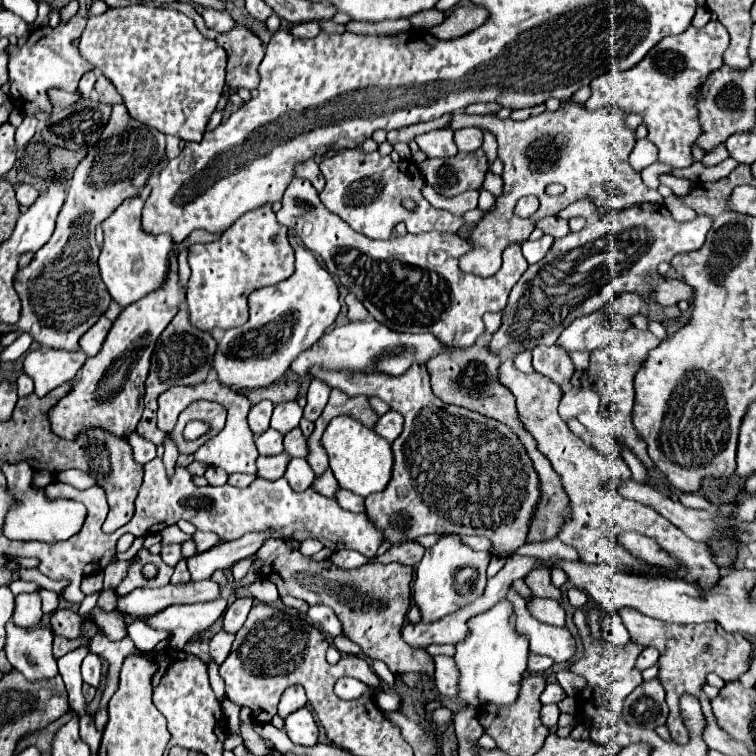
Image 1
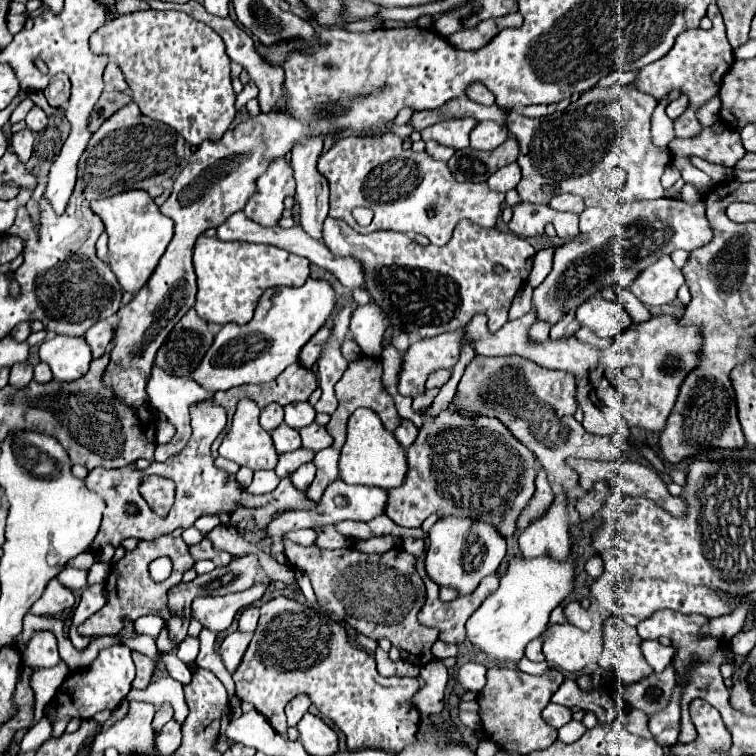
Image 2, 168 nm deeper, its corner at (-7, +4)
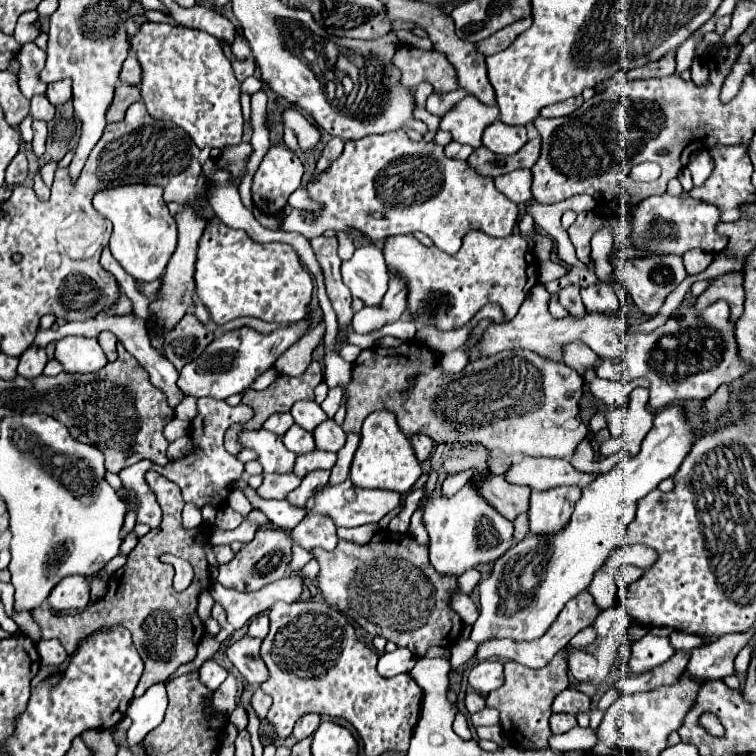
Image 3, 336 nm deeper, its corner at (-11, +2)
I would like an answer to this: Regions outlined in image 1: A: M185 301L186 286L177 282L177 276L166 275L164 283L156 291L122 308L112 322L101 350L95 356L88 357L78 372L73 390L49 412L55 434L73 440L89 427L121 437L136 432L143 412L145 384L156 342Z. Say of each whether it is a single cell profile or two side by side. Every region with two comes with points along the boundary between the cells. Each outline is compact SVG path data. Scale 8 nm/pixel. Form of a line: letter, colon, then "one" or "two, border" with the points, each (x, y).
A: one

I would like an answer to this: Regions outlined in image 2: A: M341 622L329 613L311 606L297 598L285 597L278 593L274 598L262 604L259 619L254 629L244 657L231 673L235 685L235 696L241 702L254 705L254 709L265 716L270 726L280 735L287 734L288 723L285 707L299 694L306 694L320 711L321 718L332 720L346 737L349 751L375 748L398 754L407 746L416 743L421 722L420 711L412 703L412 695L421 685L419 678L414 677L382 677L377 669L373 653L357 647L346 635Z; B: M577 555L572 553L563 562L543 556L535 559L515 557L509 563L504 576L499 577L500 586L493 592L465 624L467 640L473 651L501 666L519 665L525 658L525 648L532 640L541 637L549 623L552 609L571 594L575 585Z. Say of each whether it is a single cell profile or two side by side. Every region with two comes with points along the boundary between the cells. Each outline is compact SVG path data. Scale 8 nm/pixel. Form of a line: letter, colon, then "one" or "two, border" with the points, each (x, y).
A: one
B: one

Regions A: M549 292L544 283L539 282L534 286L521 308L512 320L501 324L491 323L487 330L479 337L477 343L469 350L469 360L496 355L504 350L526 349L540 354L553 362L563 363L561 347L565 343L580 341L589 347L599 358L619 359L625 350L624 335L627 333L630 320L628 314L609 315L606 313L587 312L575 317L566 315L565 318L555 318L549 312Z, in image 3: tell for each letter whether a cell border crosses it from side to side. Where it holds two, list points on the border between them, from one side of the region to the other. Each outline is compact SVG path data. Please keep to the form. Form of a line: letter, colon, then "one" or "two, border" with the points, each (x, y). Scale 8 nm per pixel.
A: one

